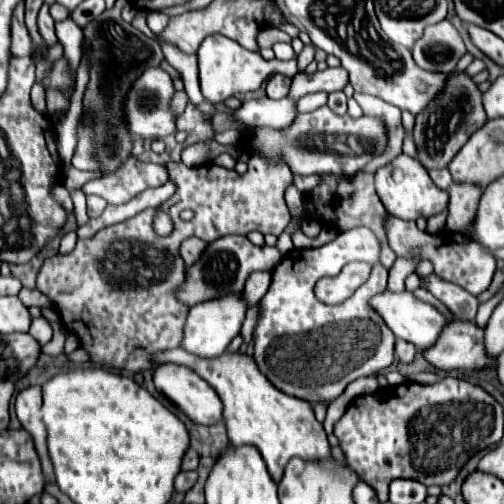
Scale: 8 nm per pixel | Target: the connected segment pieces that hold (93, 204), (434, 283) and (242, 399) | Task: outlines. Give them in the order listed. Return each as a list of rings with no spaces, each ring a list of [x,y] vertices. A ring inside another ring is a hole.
[[[89,195],[87,197],[87,211],[89,211],[89,217],[97,217],[97,215],[101,215],[103,213],[103,209],[105,209],[105,201],[101,199],[101,197],[97,197],[97,195]]]
[[[429,275],[427,279],[423,279],[423,287],[433,293],[439,301],[443,301],[457,319],[465,319],[465,321],[473,321],[475,313],[477,313],[477,297],[473,297],[471,293],[463,291],[463,287],[447,283],[443,279],[437,279],[437,275]]]
[[[173,349],[165,351],[157,357],[157,363],[179,363],[193,369],[201,379],[205,379],[219,395],[225,413],[225,427],[231,445],[255,445],[263,461],[277,483],[283,475],[283,469],[291,457],[301,459],[325,459],[331,457],[329,441],[323,425],[315,419],[311,403],[303,399],[295,399],[271,385],[271,381],[259,371],[253,357],[245,353],[229,353],[225,351],[215,359],[199,359],[189,351]]]

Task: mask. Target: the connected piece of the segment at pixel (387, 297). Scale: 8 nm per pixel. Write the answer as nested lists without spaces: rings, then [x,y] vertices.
[[[383,291],[379,295],[373,295],[369,299],[371,307],[381,315],[381,319],[387,323],[387,327],[393,331],[393,335],[397,339],[405,339],[409,343],[413,343],[417,349],[427,349],[431,347],[441,329],[447,325],[447,319],[429,303],[423,303],[421,299],[417,299],[413,293],[409,291],[401,291],[401,293],[393,293],[393,291]]]

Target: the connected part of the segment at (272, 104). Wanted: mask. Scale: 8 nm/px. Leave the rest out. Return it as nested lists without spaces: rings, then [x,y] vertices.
[[[269,97],[243,101],[243,105],[235,111],[235,117],[245,127],[273,127],[273,129],[291,125],[295,115],[297,115],[297,101],[287,97],[279,101],[273,101]]]

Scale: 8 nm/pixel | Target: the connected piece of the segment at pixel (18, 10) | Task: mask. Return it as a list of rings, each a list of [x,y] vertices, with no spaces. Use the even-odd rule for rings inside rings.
[[[25,1],[19,3],[19,7],[15,7],[15,15],[13,15],[13,23],[11,23],[11,55],[15,57],[27,57],[31,55],[31,37],[29,31],[25,27]]]

